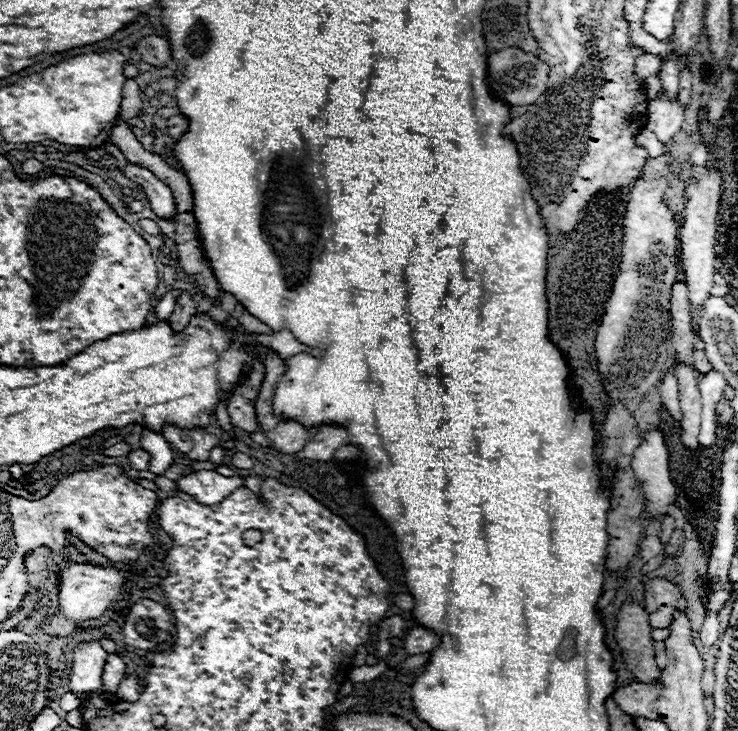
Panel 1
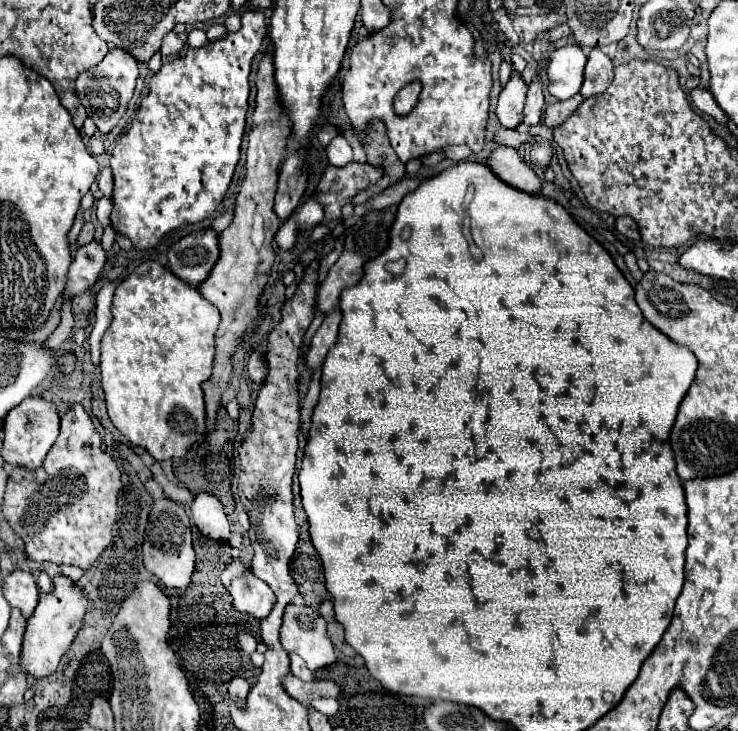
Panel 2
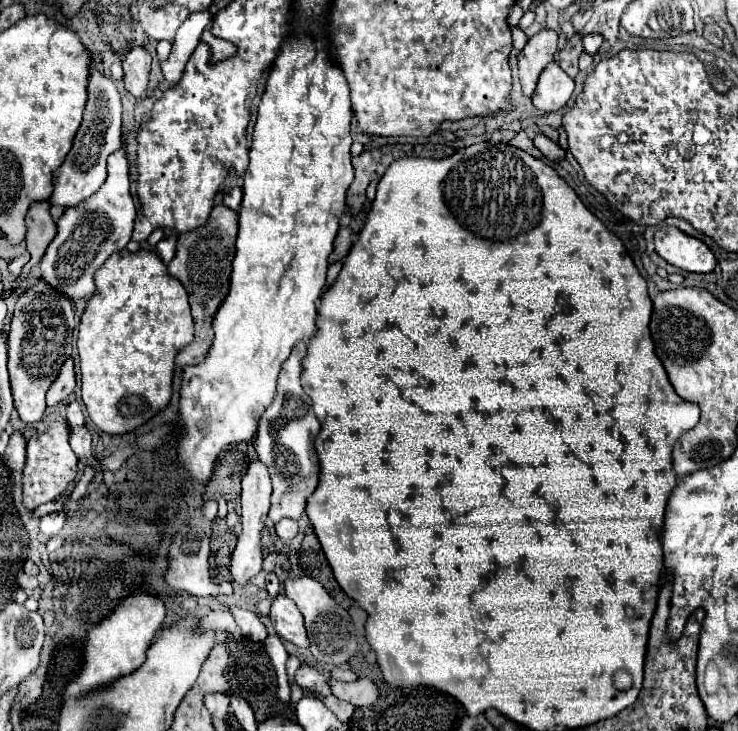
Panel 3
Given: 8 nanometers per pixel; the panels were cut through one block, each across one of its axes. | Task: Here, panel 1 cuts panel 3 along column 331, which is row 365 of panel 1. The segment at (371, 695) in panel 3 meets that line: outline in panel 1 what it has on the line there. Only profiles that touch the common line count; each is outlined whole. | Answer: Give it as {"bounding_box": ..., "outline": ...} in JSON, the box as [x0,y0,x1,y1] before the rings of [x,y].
{"bounding_box":[678,364,702,450],"outline":[[[686,364],[678,366],[678,394],[680,394],[680,408],[682,408],[682,444],[690,450],[698,450],[698,434],[700,434],[700,414],[702,414],[702,400],[700,390],[694,378],[694,370]]]}

